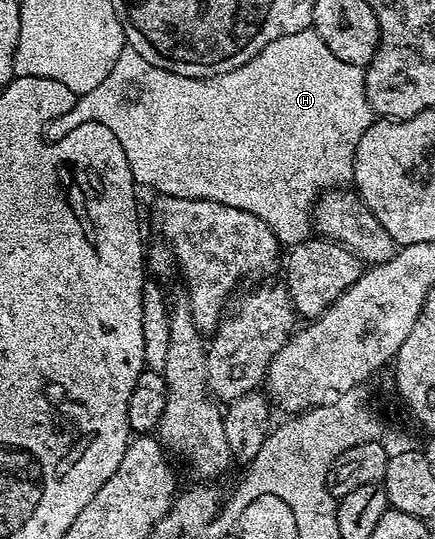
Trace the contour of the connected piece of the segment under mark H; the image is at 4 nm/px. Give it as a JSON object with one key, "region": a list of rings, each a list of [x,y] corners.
{"region":[[[310,29],[291,33],[271,41],[251,61],[239,65],[239,69],[231,69],[227,73],[212,75],[206,79],[195,77],[183,77],[171,73],[167,69],[159,69],[159,65],[151,65],[151,61],[143,61],[139,53],[131,46],[126,47],[119,53],[115,65],[111,65],[111,73],[103,77],[103,82],[95,85],[91,93],[79,95],[74,98],[73,108],[63,116],[65,131],[75,129],[84,123],[98,123],[107,125],[115,137],[119,137],[119,145],[123,145],[123,153],[127,153],[127,165],[131,165],[134,184],[142,188],[150,187],[157,191],[158,196],[170,195],[171,197],[183,197],[184,199],[206,199],[207,201],[219,201],[223,205],[231,205],[235,209],[247,209],[247,213],[255,213],[275,233],[277,242],[286,248],[293,247],[296,243],[310,238],[311,235],[311,212],[314,203],[321,198],[326,191],[341,189],[353,178],[353,162],[355,161],[355,149],[359,145],[359,137],[374,122],[373,110],[369,107],[367,93],[365,92],[365,72],[355,65],[347,65],[347,61],[339,61],[331,49]]]}

